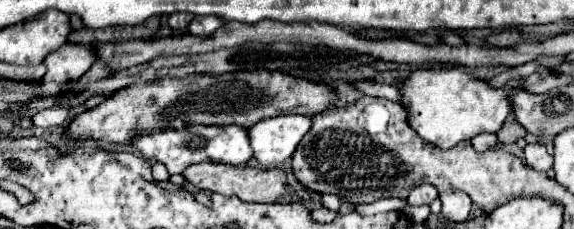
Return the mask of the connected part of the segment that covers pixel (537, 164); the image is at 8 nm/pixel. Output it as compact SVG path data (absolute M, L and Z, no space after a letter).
M528 143L524 147L526 163L536 171L546 171L552 165L552 157L546 153L546 147L542 143Z

